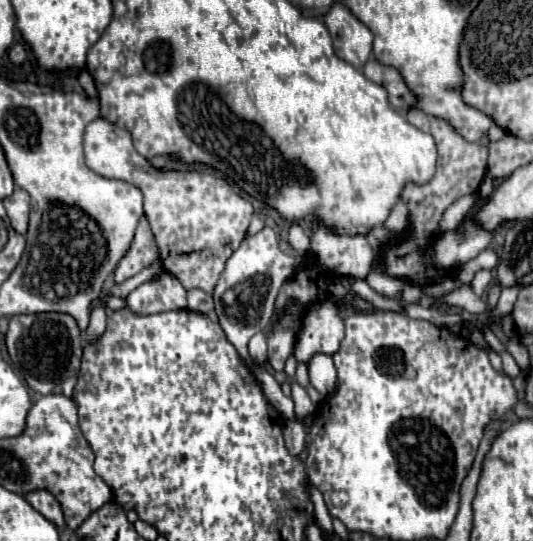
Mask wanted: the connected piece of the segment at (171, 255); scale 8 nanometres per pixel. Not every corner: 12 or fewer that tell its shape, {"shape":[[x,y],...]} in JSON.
{"shape":[[86,127],[94,173],[134,183],[160,261],[212,293],[252,205],[224,179],[152,169],[130,133]]}

